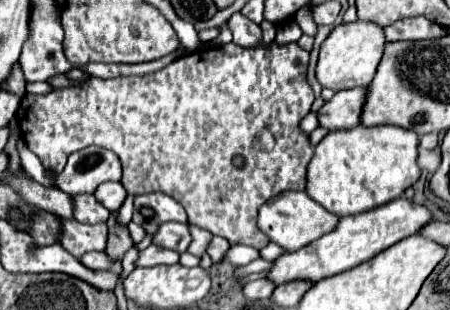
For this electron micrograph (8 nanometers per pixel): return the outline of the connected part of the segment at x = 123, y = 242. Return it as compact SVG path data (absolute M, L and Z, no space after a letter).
M110 213L108 217L108 245L106 245L106 253L114 259L122 257L134 243L132 243L132 237L130 237L130 231L126 225L118 223L118 213Z

